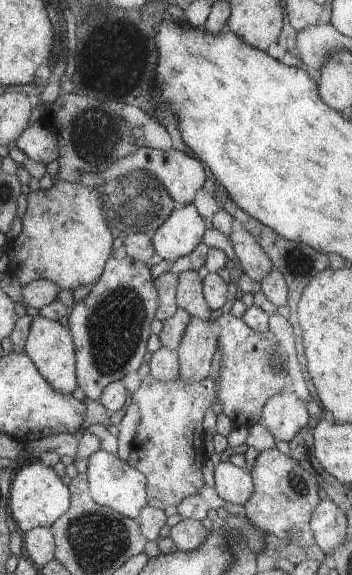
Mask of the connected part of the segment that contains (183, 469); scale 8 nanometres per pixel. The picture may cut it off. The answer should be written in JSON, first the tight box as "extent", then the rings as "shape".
{"extent":[128,374,216,510],"shape":[[[148,374],[140,388],[132,392],[132,403],[140,409],[140,424],[136,434],[131,441],[131,453],[128,463],[138,471],[143,472],[150,480],[150,505],[165,510],[167,507],[176,507],[188,499],[188,497],[199,494],[204,487],[202,471],[198,471],[200,455],[202,455],[202,419],[208,407],[212,405],[216,391],[216,383],[208,377],[199,382],[188,382],[178,377],[174,381],[161,382],[152,374]]]}

